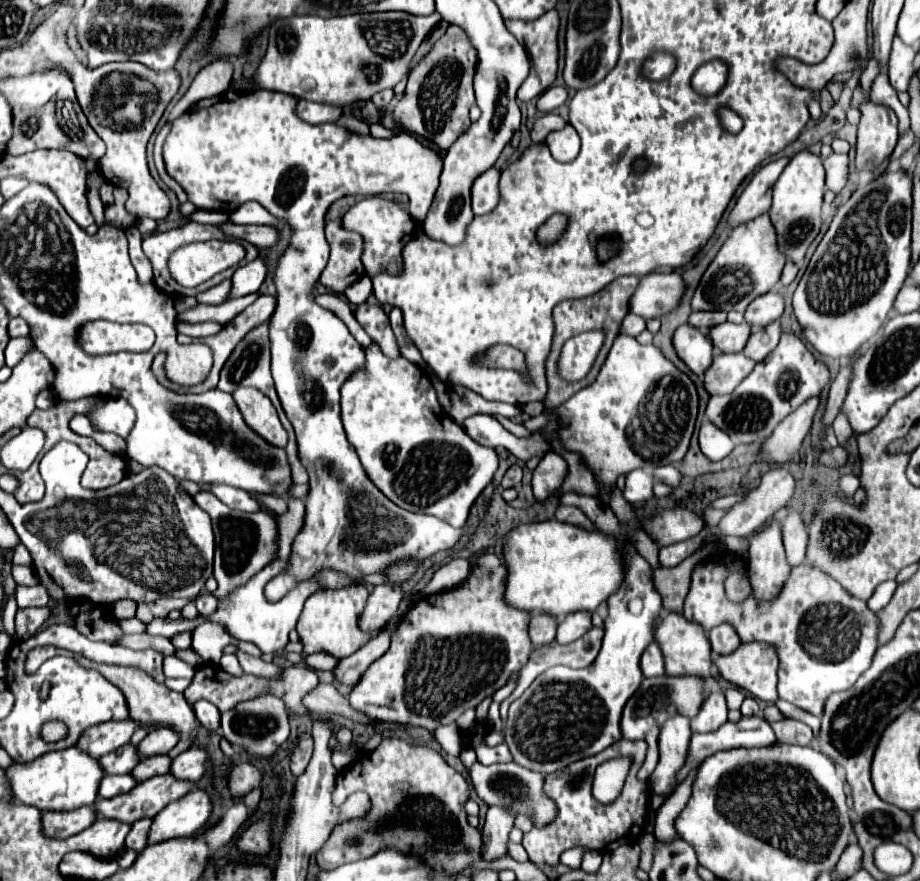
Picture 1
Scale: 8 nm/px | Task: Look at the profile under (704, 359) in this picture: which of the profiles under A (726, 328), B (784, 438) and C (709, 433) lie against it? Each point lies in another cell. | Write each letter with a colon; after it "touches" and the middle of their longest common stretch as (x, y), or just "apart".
A: touches (710, 339)
B: apart
C: apart

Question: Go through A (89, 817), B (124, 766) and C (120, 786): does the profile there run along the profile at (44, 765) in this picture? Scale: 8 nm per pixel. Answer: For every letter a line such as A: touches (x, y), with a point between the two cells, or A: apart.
A: touches (67, 809)
B: touches (101, 767)
C: touches (99, 785)

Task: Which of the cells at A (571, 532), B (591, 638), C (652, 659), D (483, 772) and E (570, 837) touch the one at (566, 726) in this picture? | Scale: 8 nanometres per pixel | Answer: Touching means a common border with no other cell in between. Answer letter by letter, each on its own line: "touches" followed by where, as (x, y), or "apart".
A: touches (621, 581)
B: touches (552, 667)
C: touches (640, 659)
D: touches (528, 768)
E: touches (584, 758)

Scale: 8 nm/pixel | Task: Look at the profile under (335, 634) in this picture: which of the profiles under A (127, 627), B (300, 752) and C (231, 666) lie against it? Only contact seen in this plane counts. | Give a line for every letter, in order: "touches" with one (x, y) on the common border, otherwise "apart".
A: apart
B: apart
C: apart

